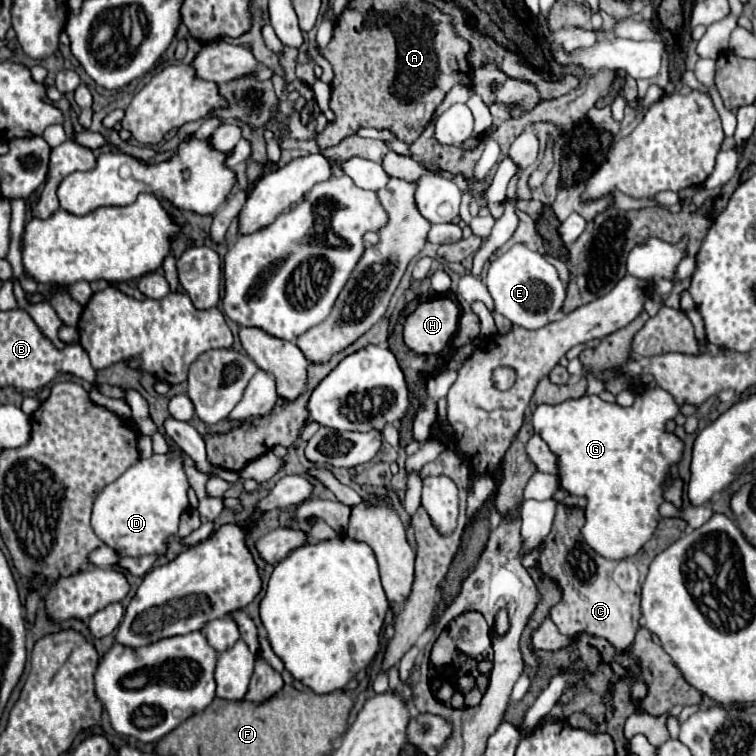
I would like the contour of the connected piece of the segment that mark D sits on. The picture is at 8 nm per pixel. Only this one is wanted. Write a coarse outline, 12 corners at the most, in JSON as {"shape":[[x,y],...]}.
{"shape":[[153,454],[97,496],[121,556],[167,548],[189,508],[179,454]]}

